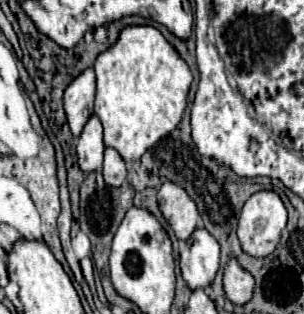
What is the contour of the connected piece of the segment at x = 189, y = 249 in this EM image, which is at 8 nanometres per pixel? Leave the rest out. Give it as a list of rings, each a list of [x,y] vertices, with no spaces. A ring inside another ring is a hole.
[[[198,227],[184,245],[180,253],[180,269],[182,277],[190,289],[206,287],[212,283],[220,263],[220,245],[218,241],[204,229]]]

